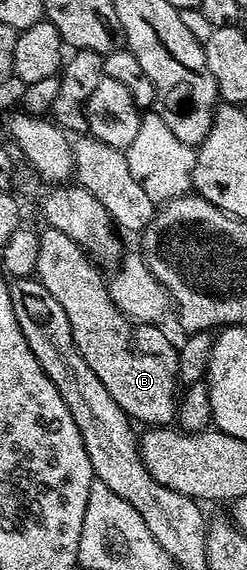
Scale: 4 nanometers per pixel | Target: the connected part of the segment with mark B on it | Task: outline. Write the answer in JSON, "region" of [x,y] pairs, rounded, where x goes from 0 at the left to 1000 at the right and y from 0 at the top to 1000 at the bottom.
{"region":[[[190,398],[158,405],[158,435],[150,437],[150,465],[142,482],[162,496],[215,514],[215,523],[263,542],[263,556],[279,556],[279,577],[296,577],[296,598],[344,626],[344,640],[393,654],[409,675],[425,675],[441,696],[490,711],[490,718],[551,744],[692,746],[717,735],[717,667],[725,661],[721,607],[656,581],[656,572],[623,567],[551,567],[514,558],[449,526],[441,496],[401,475],[405,470],[368,451],[320,433],[287,416],[263,416],[231,402]]]}

